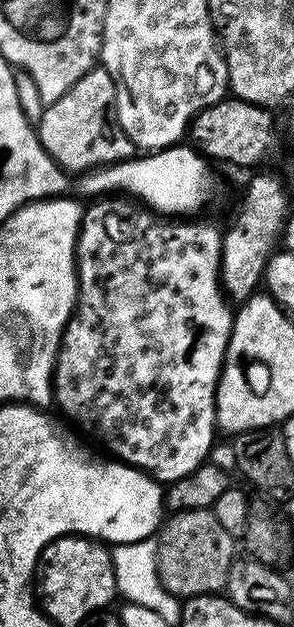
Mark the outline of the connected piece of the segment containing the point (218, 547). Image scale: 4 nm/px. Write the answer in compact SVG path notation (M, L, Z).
M211 509L171 513L157 533L157 575L165 591L180 599L206 593L222 594L231 564L237 560L235 545L236 538L225 531Z

